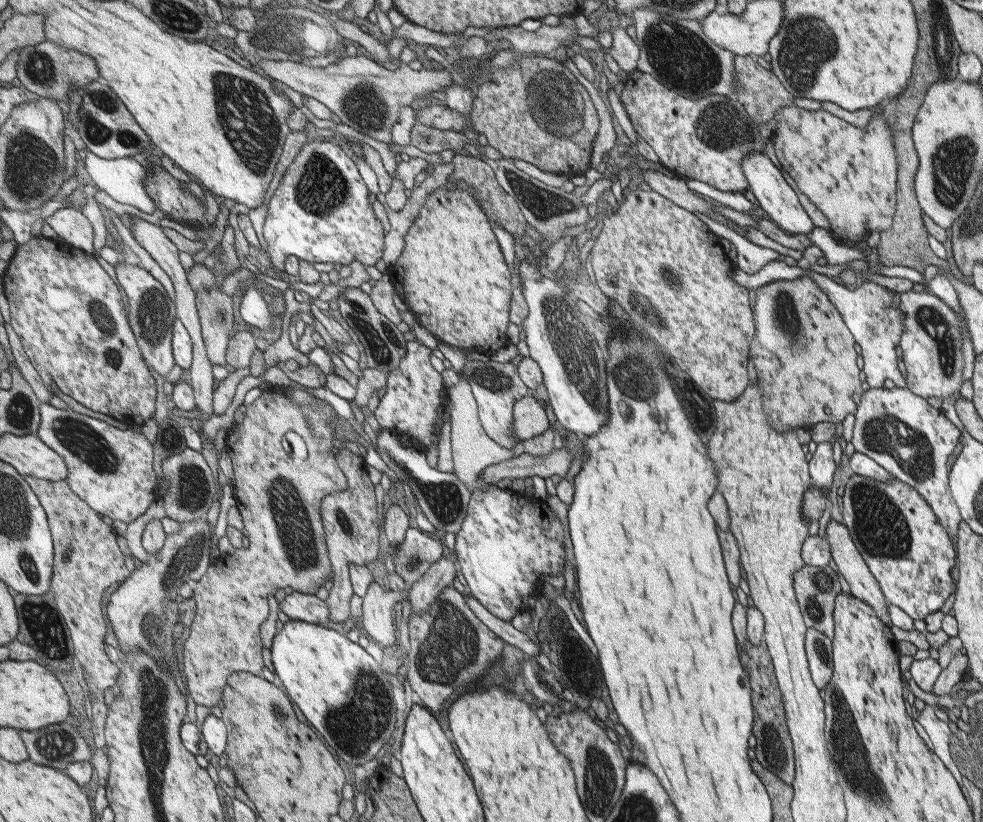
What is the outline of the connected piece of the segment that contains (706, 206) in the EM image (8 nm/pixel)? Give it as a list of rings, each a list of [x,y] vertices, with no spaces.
[[[649,169],[641,170],[640,176],[649,185],[651,191],[660,193],[661,196],[667,197],[673,204],[689,212],[700,212],[705,215],[713,212],[711,206],[714,205],[714,202],[689,190],[683,178],[675,176],[670,178],[661,172]]]

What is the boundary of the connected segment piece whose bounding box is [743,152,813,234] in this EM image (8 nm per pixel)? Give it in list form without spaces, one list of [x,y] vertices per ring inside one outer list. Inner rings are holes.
[[[751,152],[744,157],[743,173],[748,177],[749,190],[757,200],[757,206],[764,210],[771,221],[773,221],[782,231],[793,234],[807,234],[812,231],[813,224],[807,218],[807,214],[803,212],[803,208],[797,202],[795,192],[787,186],[787,182],[783,180],[781,172],[769,162],[767,156],[759,154],[759,152]]]

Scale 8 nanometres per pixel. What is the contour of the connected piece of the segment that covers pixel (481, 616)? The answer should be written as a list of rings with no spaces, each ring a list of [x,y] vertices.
[[[471,595],[464,596],[469,610],[482,622],[482,624],[504,641],[506,644],[518,648],[524,656],[535,657],[540,652],[539,645],[533,643],[525,634],[515,630],[510,622],[493,616],[476,598]]]

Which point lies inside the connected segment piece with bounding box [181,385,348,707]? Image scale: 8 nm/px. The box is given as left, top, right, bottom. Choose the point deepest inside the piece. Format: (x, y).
(279, 489)

